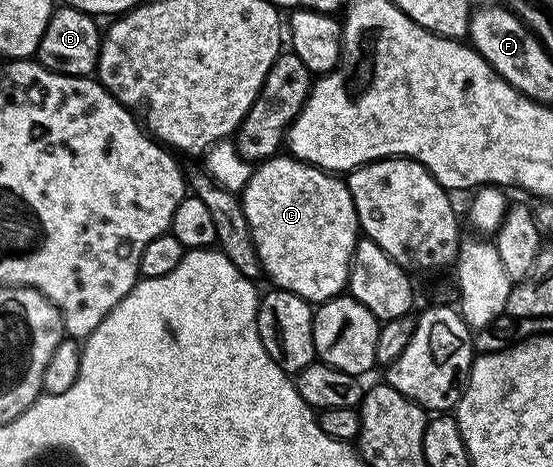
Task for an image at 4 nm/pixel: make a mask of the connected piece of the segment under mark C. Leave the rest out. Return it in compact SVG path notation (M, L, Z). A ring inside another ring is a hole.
M275 156L267 158L266 161L257 163L254 166L254 174L248 180L248 184L240 192L242 207L244 208L244 216L248 216L248 228L252 228L252 240L256 244L256 252L260 256L260 264L262 265L263 275L268 279L271 278L273 285L280 290L287 290L296 296L300 296L305 302L311 304L321 304L329 300L329 298L337 298L347 289L350 281L350 261L354 255L354 249L360 237L360 227L358 217L356 216L356 208L354 201L350 195L345 181L337 173L329 170L322 170L319 166L313 166L307 162L300 161L299 158L293 156Z

